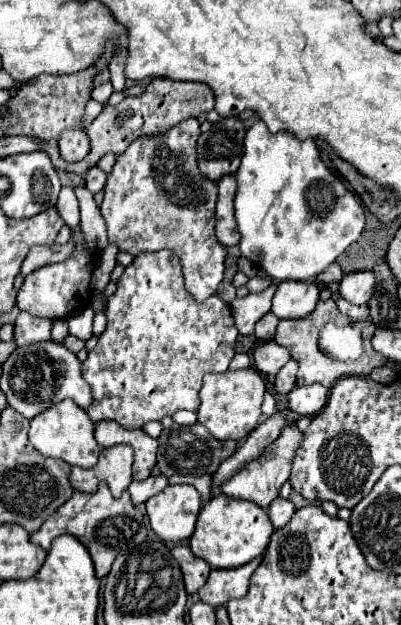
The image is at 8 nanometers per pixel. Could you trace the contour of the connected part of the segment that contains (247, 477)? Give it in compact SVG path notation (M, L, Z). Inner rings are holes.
M287 424L285 430L281 432L281 436L265 450L265 454L259 460L253 460L251 464L247 464L243 470L239 470L231 480L227 480L223 484L223 488L221 488L221 492L225 496L251 500L251 502L267 508L279 496L279 488L289 480L291 460L295 456L295 448L299 448L301 440L303 440L303 434L297 430L297 426L295 424Z

